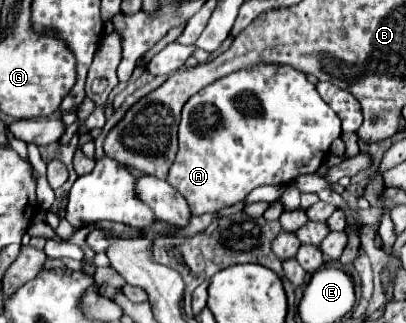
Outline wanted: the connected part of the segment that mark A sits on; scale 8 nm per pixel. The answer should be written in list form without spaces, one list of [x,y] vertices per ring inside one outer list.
[[[255,64],[215,80],[187,100],[179,124],[179,150],[167,182],[181,192],[193,216],[217,212],[245,200],[257,186],[289,184],[299,174],[315,174],[329,154],[331,142],[339,136],[339,116],[323,102],[303,72],[289,64]]]

